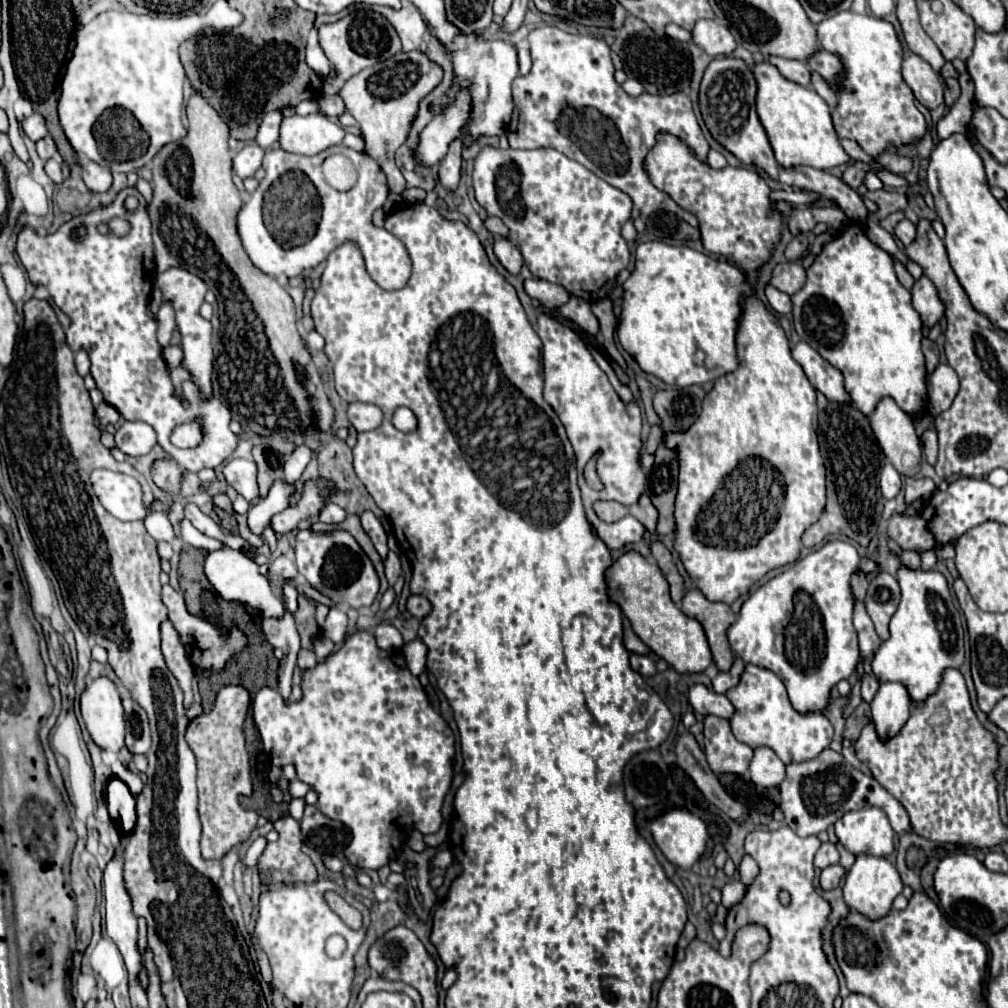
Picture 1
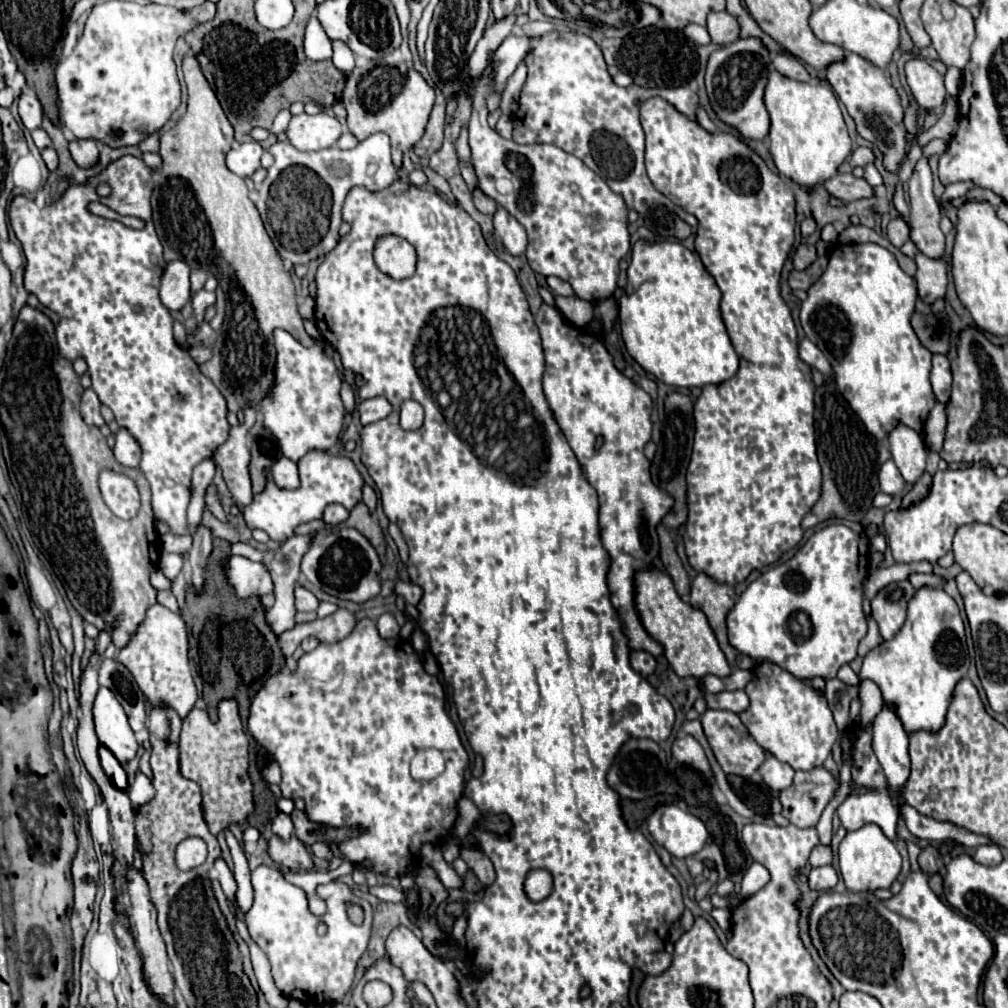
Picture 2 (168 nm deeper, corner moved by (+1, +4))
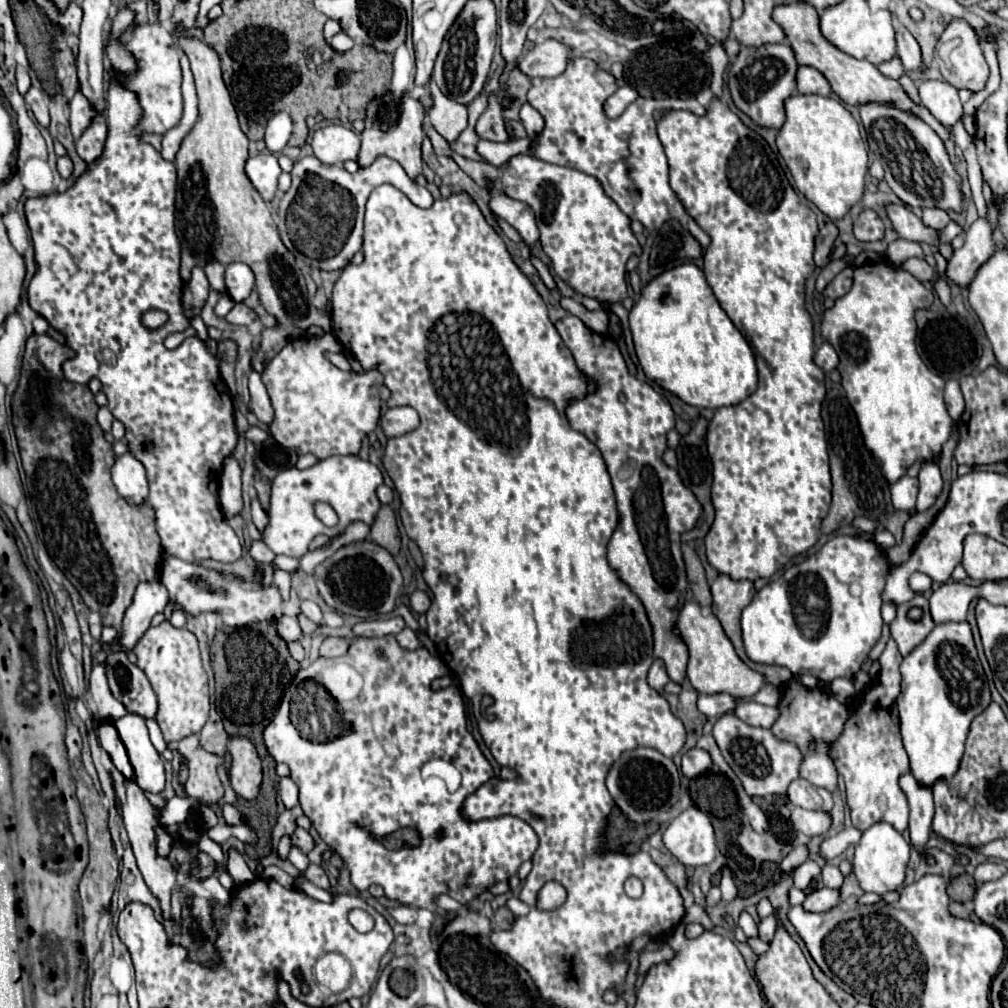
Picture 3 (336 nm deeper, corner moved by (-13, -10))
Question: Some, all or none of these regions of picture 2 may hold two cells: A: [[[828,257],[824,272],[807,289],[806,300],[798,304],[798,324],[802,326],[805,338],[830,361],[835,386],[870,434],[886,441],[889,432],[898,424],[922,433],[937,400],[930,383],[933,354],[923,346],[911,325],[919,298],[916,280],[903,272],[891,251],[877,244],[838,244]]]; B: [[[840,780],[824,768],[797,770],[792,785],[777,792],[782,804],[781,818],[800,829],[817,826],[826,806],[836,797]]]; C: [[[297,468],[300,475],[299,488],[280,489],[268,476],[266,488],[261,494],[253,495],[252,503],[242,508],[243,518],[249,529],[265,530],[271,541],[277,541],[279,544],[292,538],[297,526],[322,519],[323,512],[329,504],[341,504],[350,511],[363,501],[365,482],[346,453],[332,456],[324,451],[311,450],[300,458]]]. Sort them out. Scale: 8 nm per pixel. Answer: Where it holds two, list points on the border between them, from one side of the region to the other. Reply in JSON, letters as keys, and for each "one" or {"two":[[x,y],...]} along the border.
{"A":"one","B":"one","C":"one"}

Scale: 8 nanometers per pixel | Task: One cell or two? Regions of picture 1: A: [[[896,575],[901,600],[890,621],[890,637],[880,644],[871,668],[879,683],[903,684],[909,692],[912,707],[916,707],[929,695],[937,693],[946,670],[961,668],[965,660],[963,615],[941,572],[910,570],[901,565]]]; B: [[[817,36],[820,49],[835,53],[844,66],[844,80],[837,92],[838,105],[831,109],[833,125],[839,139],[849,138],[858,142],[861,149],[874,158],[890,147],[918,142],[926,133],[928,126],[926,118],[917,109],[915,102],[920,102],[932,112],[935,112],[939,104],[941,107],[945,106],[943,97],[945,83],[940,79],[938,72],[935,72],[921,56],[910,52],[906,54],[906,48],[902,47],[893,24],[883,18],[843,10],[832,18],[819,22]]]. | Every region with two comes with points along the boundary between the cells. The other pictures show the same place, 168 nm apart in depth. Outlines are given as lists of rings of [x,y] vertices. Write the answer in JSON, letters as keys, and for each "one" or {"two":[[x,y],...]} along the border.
{"A":"one","B":{"two":[[905,53],[901,61],[901,75],[916,101]]}}

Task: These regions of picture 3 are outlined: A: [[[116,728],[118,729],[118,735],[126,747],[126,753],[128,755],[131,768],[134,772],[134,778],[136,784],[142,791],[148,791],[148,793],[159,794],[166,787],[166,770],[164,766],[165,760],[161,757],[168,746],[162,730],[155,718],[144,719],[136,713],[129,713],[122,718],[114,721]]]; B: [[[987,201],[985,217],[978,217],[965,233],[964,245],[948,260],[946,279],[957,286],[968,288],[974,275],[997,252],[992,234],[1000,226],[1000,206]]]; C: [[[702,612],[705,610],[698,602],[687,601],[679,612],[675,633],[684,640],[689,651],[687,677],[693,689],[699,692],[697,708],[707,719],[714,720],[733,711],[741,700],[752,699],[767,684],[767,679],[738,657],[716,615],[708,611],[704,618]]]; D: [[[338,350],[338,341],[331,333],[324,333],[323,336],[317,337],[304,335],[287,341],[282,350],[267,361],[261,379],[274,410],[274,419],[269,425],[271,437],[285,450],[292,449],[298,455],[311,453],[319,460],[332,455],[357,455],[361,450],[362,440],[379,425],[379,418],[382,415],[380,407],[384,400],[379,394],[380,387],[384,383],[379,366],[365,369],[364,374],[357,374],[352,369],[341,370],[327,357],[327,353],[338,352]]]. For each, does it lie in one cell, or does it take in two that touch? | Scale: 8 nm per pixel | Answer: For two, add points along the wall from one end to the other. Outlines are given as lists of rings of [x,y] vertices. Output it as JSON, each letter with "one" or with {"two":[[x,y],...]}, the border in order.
{"A":{"two":[[145,719],[145,726],[151,744],[159,754]]},"B":"one","C":{"two":[[699,694],[725,692],[741,699]]},"D":"one"}

